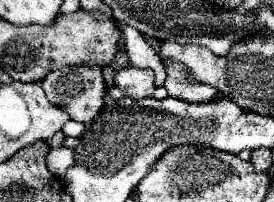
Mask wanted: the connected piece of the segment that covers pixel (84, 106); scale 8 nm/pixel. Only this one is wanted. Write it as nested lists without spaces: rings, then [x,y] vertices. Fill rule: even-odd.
[[[93,65],[93,67],[65,67],[59,71],[51,71],[45,79],[43,79],[43,89],[47,93],[47,99],[51,103],[55,103],[55,107],[59,107],[61,111],[67,111],[67,115],[73,121],[79,121],[83,125],[91,125],[93,117],[99,115],[99,111],[103,111],[105,107],[105,93],[107,93],[107,85],[103,81],[101,75],[101,67]]]

